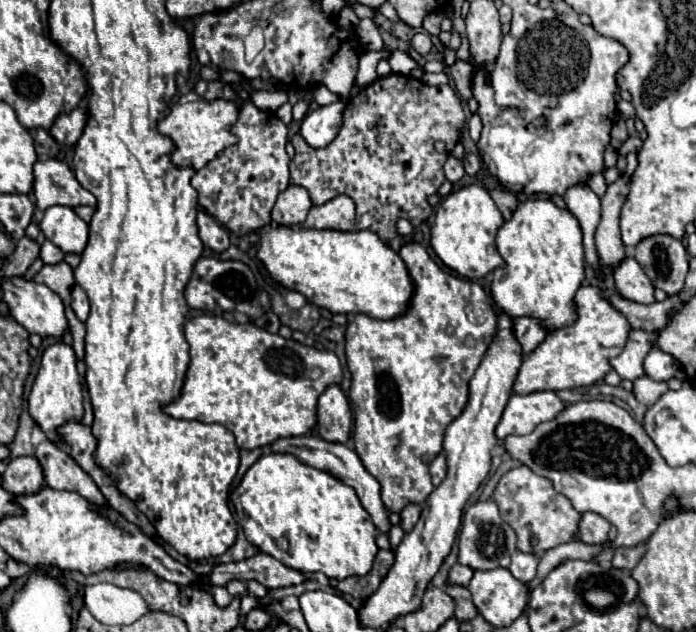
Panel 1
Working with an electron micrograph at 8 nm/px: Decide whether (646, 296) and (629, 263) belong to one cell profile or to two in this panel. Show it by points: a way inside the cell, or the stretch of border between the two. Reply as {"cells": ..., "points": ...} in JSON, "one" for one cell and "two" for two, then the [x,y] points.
{"cells":"one","points":[[644,293]]}

